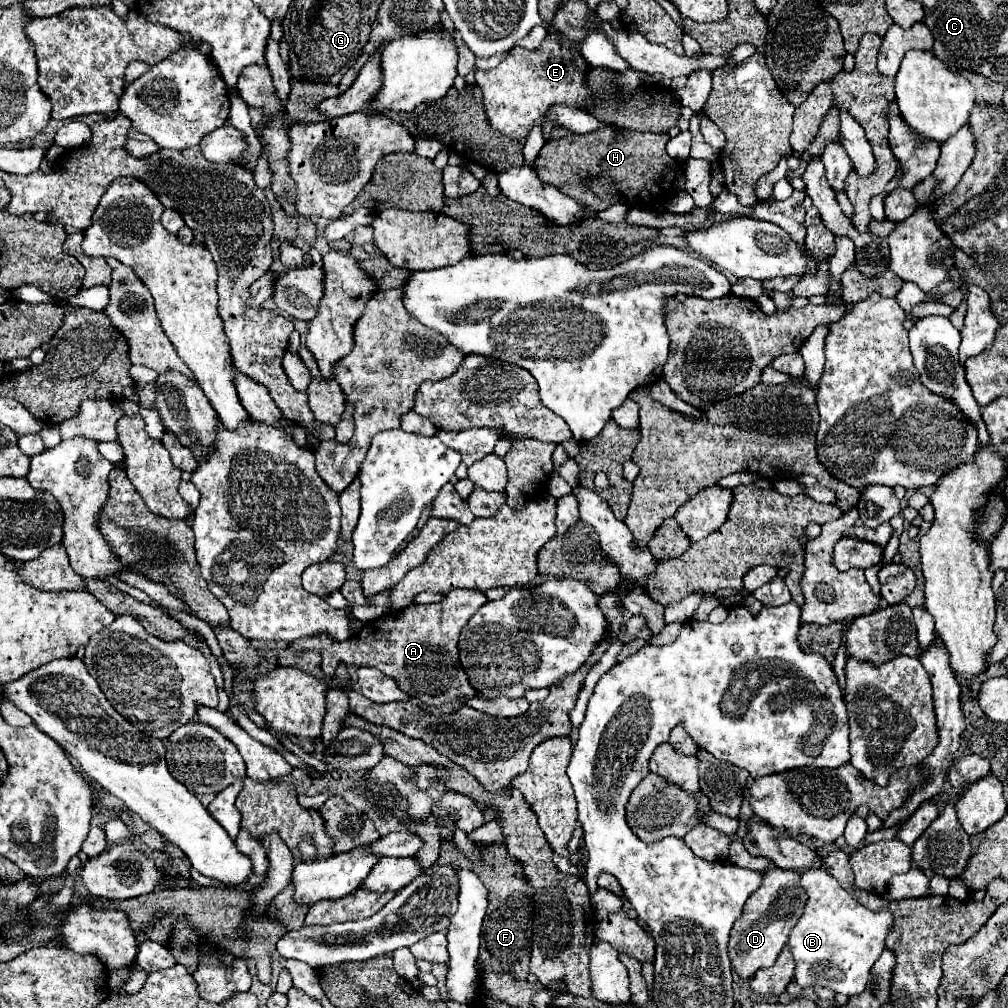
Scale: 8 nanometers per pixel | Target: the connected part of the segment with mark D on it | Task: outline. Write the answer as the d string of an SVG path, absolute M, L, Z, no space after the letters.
M769 868L765 872L763 884L747 898L747 904L743 908L743 916L735 922L731 930L729 940L729 958L733 964L733 970L743 978L749 980L759 968L771 966L783 946L789 940L791 928L797 924L803 906L807 902L807 894L799 886L799 872L793 870L779 870Z

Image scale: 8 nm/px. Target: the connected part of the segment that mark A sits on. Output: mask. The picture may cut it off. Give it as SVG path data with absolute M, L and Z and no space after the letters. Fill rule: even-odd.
M451 590L443 596L437 604L419 604L419 606L407 606L405 610L397 610L393 614L381 616L369 624L365 624L353 638L345 642L323 642L317 646L315 640L295 640L289 644L289 650L303 652L303 650L315 650L321 654L321 668L327 676L335 672L339 662L347 666L373 666L387 676L391 676L397 686L413 696L415 700L421 700L429 706L445 706L459 702L467 696L479 696L479 692L469 684L465 670L459 664L459 648L457 640L467 624L467 620L473 616L475 610L479 610L487 602L487 596L483 592L475 590Z

